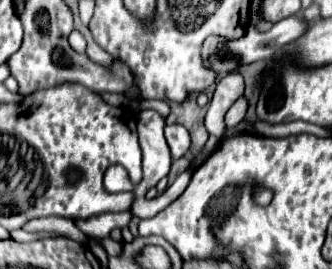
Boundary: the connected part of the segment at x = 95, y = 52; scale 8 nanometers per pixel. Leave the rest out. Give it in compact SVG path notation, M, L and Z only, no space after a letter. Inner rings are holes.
M75 17L75 29L79 29L83 35L85 35L85 39L87 39L87 55L89 55L89 59L93 59L97 65L105 65L105 67L111 67L111 63L115 61L115 57L111 57L109 53L105 53L95 41L93 41L93 37L91 37L91 33L81 25L81 21Z

